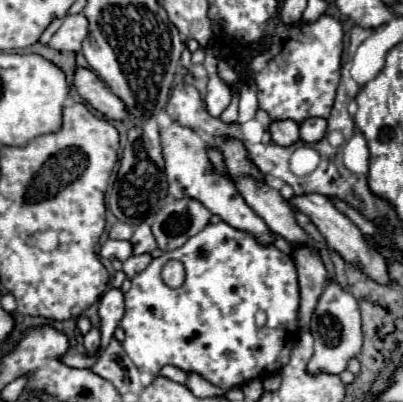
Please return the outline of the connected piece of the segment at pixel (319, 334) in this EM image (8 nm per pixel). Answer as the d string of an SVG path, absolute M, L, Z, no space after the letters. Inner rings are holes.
M328 280L310 322L310 334L314 336L314 356L308 364L310 372L330 372L340 374L346 370L346 364L352 356L358 356L362 350L362 326L360 310L354 296L344 290L338 282Z

